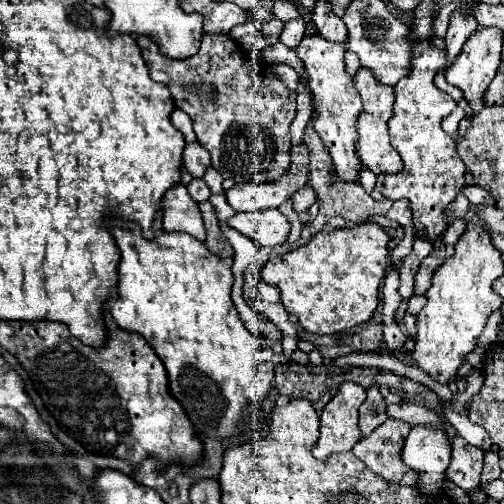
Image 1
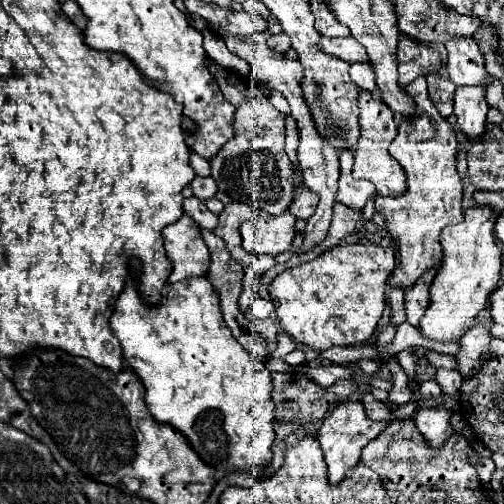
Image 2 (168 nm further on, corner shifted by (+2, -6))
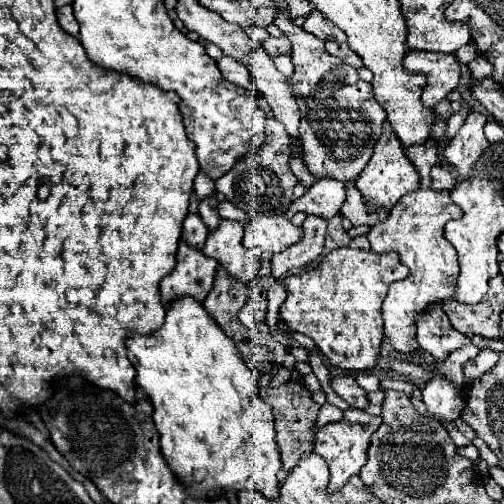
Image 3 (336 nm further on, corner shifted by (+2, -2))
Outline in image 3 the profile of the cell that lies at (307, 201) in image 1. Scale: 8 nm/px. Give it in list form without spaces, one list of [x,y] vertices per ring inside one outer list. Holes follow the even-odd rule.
[[[325,178],[325,180],[317,180],[301,198],[297,198],[289,206],[284,214],[291,218],[297,212],[305,212],[305,214],[331,218],[339,212],[343,200],[345,200],[345,182]]]

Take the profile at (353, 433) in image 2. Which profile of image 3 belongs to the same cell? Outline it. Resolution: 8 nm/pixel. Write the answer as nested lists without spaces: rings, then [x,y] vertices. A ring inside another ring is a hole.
[[[349,408],[343,412],[343,418],[339,422],[329,422],[323,428],[319,428],[319,432],[315,434],[315,452],[319,456],[323,456],[325,462],[329,464],[329,472],[331,472],[331,480],[329,480],[329,488],[327,488],[329,492],[343,488],[343,484],[353,474],[359,474],[359,470],[363,468],[363,464],[367,460],[369,438],[379,428],[379,424],[381,424],[381,416],[371,416],[363,410]]]

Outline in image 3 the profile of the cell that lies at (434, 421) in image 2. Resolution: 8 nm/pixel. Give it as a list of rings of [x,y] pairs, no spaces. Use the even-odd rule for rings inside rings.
[[[433,378],[423,388],[423,402],[431,418],[457,420],[463,412],[459,390],[445,378]]]

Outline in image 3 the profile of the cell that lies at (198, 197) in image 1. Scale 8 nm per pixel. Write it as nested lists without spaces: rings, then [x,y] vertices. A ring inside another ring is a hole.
[[[187,214],[185,224],[183,224],[183,238],[187,240],[187,244],[201,250],[205,238],[207,238],[207,232],[209,230],[207,230],[207,226],[199,214]]]

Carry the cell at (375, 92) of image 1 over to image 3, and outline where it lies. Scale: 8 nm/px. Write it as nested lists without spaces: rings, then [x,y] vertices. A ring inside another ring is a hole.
[[[385,128],[381,138],[375,142],[373,146],[373,156],[367,162],[367,166],[363,168],[363,172],[359,174],[359,178],[355,180],[357,188],[363,192],[363,196],[367,196],[367,202],[373,206],[383,206],[383,208],[391,208],[401,196],[413,192],[419,188],[419,174],[415,170],[415,166],[407,160],[407,156],[401,150],[401,142],[397,138],[397,134],[391,128]]]

